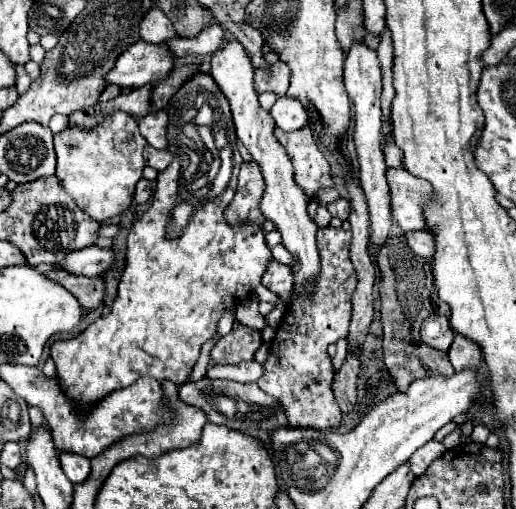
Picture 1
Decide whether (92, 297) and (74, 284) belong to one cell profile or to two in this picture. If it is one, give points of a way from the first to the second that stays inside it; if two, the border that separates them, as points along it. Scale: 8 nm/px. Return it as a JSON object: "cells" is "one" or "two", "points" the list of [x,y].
{"cells":"one","points":[[84,290]]}

